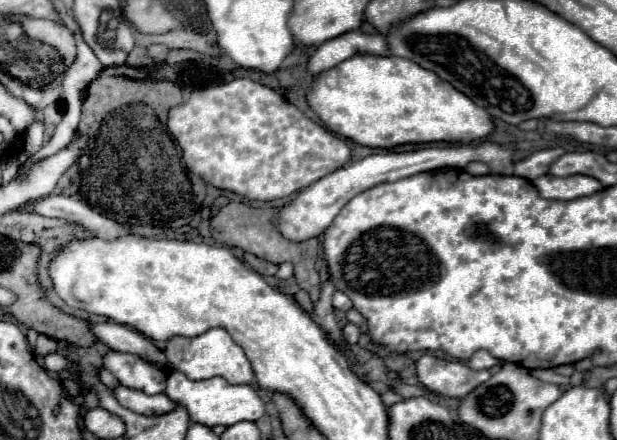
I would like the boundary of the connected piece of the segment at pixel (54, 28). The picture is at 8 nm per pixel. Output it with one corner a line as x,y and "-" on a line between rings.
19,16
19,22
23,24
23,30
29,38
53,46
63,56
67,66
75,60
77,44
69,28
59,26
51,20
37,20
37,18
27,18
27,16

